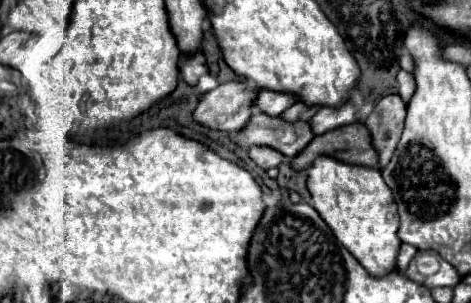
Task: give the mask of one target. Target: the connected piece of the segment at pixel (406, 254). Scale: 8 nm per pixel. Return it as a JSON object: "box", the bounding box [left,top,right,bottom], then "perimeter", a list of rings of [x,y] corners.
{"box":[398,242,418,272],"perimeter":[[[402,242],[402,246],[400,246],[400,252],[398,252],[398,268],[402,268],[404,272],[406,272],[406,268],[408,268],[408,262],[412,260],[412,256],[416,254],[418,250],[414,248],[414,246],[410,246],[410,244],[404,244]]]}

